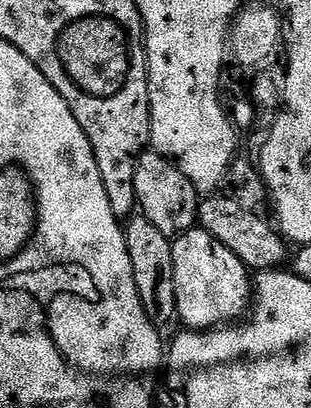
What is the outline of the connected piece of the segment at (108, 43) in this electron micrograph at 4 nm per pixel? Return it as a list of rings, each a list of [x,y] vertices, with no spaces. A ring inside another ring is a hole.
[[[83,17],[60,32],[58,56],[68,78],[83,93],[112,97],[123,87],[128,73],[129,46],[124,27],[111,17]]]

